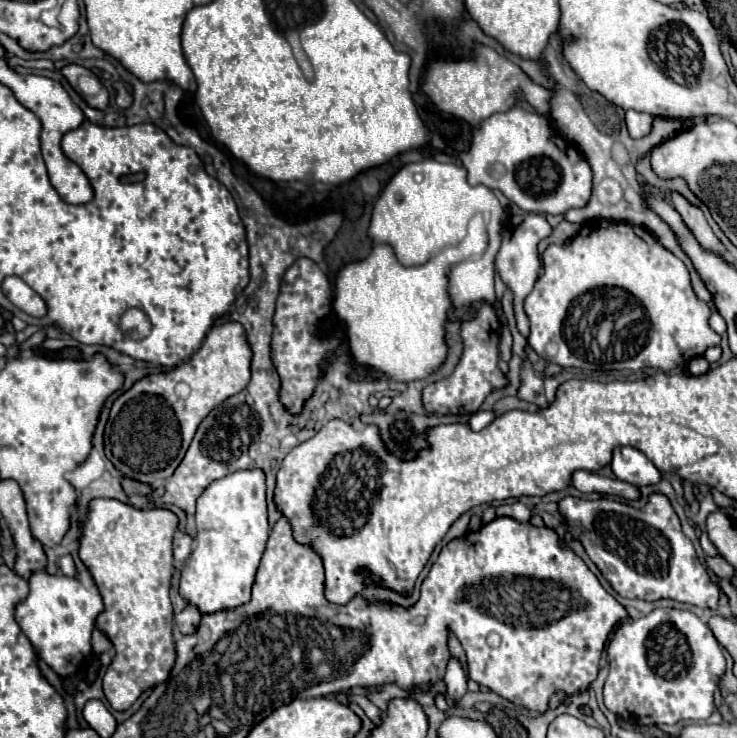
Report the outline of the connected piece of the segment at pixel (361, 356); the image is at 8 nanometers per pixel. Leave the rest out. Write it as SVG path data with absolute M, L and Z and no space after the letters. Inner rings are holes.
M474 215L474 219L468 225L468 235L464 241L454 247L446 249L444 253L432 257L428 263L420 267L404 267L398 263L394 251L390 245L376 245L372 253L358 261L358 263L348 263L346 267L340 269L336 277L336 297L334 297L334 315L344 327L344 333L348 337L350 353L360 365L368 365L374 369L376 375L384 375L392 381L408 383L414 379L424 379L428 377L434 369L438 369L444 359L446 359L446 343L444 343L444 325L446 325L446 315L450 309L450 299L446 293L448 287L448 269L466 259L466 257L476 257L482 255L488 247L488 235L486 235L486 225L480 215Z

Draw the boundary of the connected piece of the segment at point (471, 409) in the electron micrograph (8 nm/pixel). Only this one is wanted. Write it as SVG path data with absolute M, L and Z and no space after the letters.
M488 303L482 305L474 319L462 321L460 325L460 337L464 343L462 357L448 377L436 383L428 383L422 389L422 405L426 411L438 415L472 415L480 409L484 399L494 389L504 389L508 385L508 379L498 367L498 339L500 339L498 327L500 327L498 315L494 307L490 307Z

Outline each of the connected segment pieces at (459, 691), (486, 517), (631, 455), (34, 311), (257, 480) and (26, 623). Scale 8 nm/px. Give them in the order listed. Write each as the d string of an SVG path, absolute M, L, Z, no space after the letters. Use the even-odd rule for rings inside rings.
M450 657L448 661L448 667L446 667L446 675L444 675L444 681L446 681L446 687L448 687L448 695L458 701L464 693L466 693L466 673L464 673L464 667L462 663L456 659L456 657Z
M510 503L510 505L500 505L500 507L488 507L482 515L482 523L490 523L496 517L512 517L520 523L526 523L530 519L530 509L524 503Z
M616 447L612 451L612 471L616 479L632 485L652 485L662 479L654 463L634 447Z
M8 277L8 279L4 279L2 291L24 313L28 313L32 317L46 315L46 303L20 277Z
M260 469L236 471L208 485L198 499L196 547L182 569L180 595L196 605L200 613L216 613L248 603L268 535L266 485Z
M34 571L28 577L28 585L30 593L26 601L16 607L16 621L20 629L34 645L38 657L42 657L60 677L76 673L93 654L90 635L98 613L104 609L98 589L84 587L76 577L50 575L46 571Z

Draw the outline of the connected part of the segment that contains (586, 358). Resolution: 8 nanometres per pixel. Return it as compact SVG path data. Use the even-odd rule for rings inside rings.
M606 219L588 221L580 227L578 235L572 241L564 245L548 245L548 249L542 255L542 267L544 267L542 275L524 303L524 309L530 317L528 343L540 357L544 357L546 345L554 341L558 345L558 353L550 361L560 367L578 367L592 371L594 369L638 371L642 367L654 367L662 371L672 371L680 365L686 365L690 359L704 355L708 347L720 345L720 335L714 333L708 325L712 311L692 291L686 265L644 227L618 221L612 223ZM608 303L612 303L614 331L610 345L606 349L600 349L596 335L588 335L588 325L592 327L592 331L594 329L598 331L598 323Z

